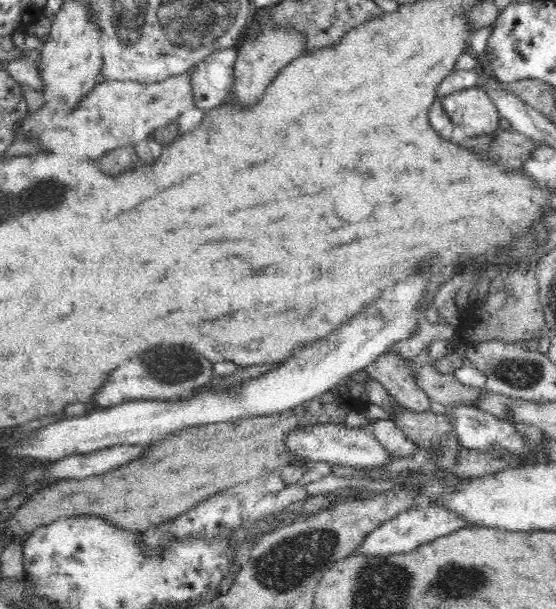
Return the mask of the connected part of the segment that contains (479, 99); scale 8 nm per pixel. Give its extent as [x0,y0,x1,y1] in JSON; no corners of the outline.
[439,87,501,137]

